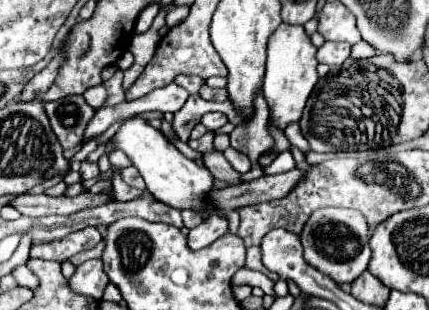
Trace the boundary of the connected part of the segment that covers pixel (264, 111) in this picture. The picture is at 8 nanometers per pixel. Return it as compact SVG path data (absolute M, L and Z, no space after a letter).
M258 92L255 99L255 114L247 125L238 125L230 134L230 146L244 153L252 161L252 170L241 176L242 181L250 182L264 175L258 158L261 153L274 146L274 139L269 134L267 124L269 108L262 95Z

